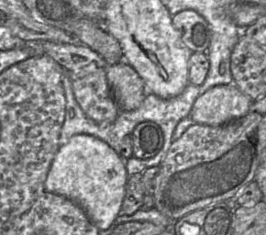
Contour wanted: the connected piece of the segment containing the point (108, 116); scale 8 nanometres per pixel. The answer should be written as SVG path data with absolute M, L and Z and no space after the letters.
M89 64L68 72L74 96L83 112L100 124L113 122L119 112L106 77L106 67Z

